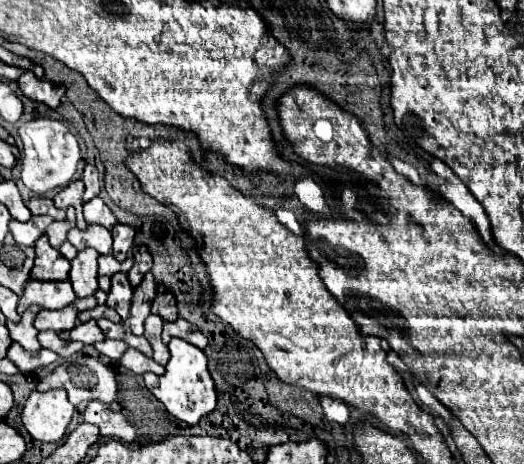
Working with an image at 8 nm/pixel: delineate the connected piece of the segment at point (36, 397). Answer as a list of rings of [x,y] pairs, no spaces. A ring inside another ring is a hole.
[[[47,390],[31,392],[29,400],[23,406],[21,420],[27,432],[39,442],[57,442],[67,430],[67,424],[73,416],[73,404],[67,400],[67,392]]]

